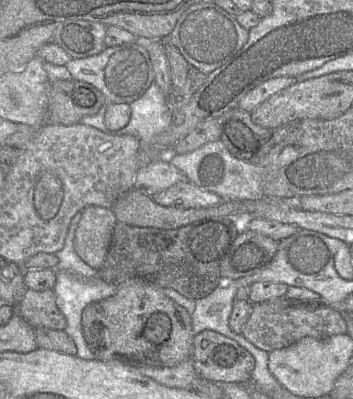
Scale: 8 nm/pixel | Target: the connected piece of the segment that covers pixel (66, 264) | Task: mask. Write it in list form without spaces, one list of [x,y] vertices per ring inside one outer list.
[[[81,211],[77,212],[71,219],[68,232],[65,238],[63,248],[55,255],[58,258],[58,265],[56,269],[69,271],[84,279],[91,279],[98,276],[95,269],[88,266],[75,252],[73,241],[77,225],[81,219]]]

